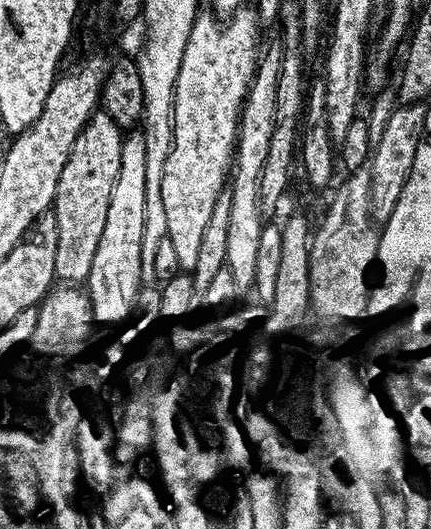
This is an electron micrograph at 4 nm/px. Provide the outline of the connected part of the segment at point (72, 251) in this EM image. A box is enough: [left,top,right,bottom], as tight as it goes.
[54,109,123,284]

